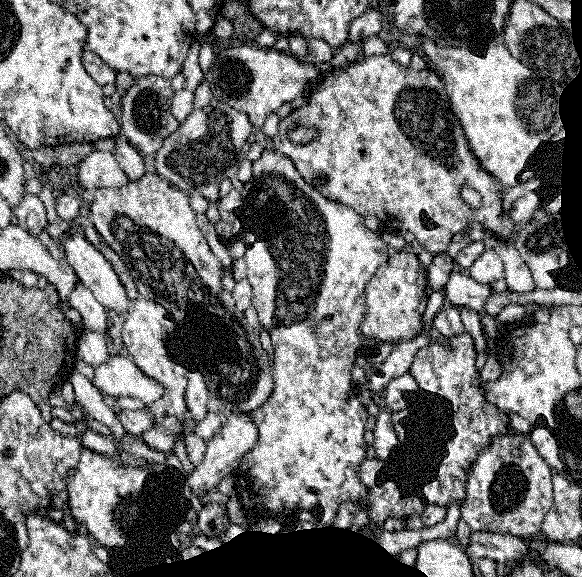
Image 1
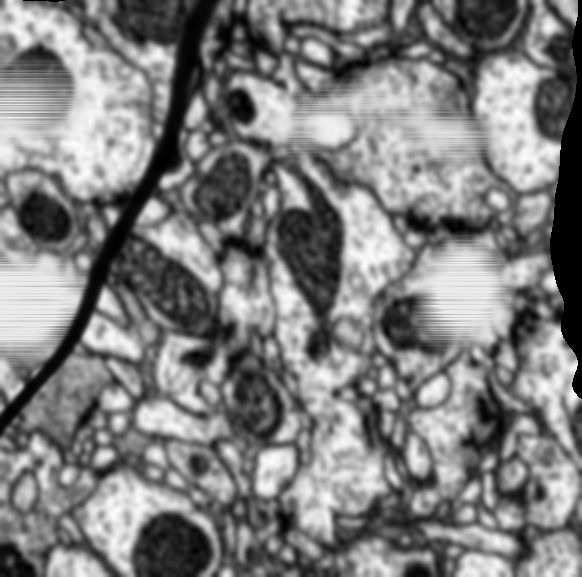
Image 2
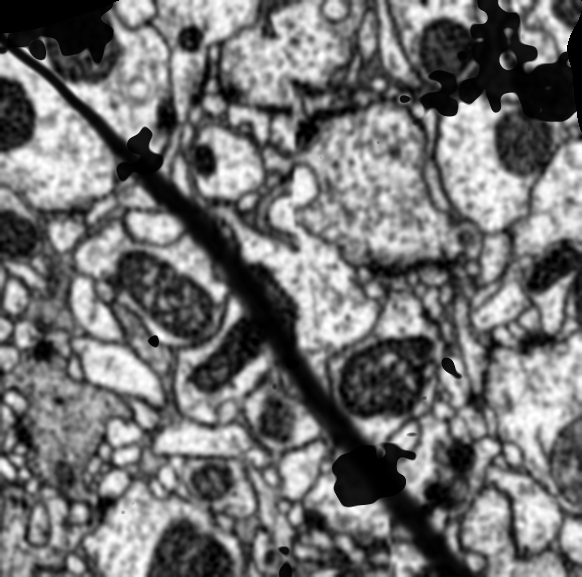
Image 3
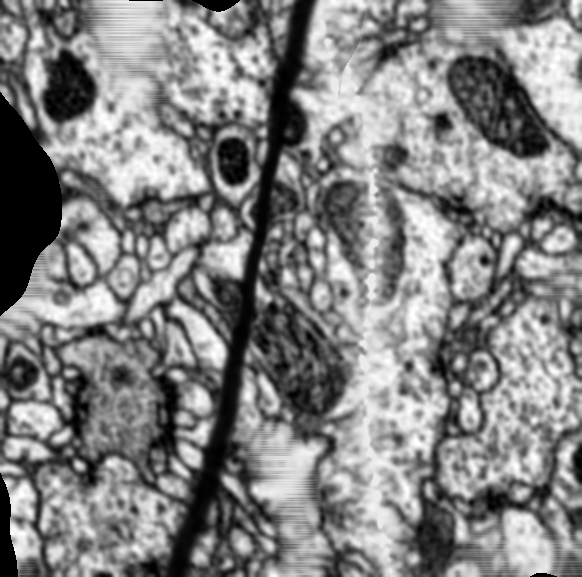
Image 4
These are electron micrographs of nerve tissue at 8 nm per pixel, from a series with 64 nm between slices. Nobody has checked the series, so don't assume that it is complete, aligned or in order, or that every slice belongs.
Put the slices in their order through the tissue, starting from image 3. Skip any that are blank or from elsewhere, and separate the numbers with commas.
3, 2, 1, 4

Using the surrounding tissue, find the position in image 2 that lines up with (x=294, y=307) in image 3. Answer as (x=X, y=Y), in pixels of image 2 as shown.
(x=332, y=219)

